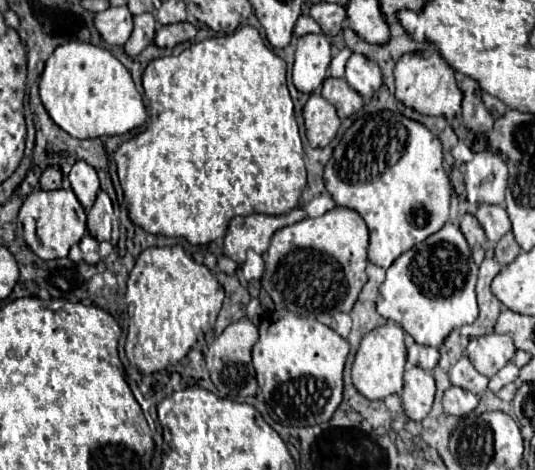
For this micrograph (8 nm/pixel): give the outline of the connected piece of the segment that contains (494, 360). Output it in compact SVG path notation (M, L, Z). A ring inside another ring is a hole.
M489 333L483 337L473 337L467 345L467 357L485 377L493 377L513 359L513 355L515 345L509 335Z

